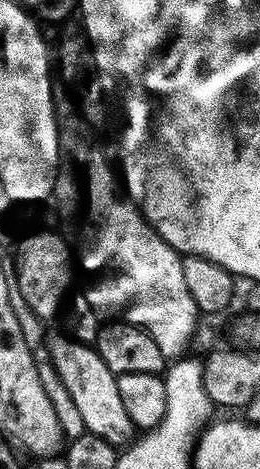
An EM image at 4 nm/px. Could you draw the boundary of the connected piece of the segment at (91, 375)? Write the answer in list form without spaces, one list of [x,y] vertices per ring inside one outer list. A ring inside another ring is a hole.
[[[70,335],[55,336],[51,340],[50,367],[61,376],[65,382],[65,390],[73,397],[81,418],[88,432],[94,436],[105,438],[105,442],[122,446],[131,440],[131,435],[137,432],[135,423],[125,414],[125,406],[121,402],[121,394],[117,394],[117,377],[114,372],[101,362],[98,352],[89,344],[71,339]]]

